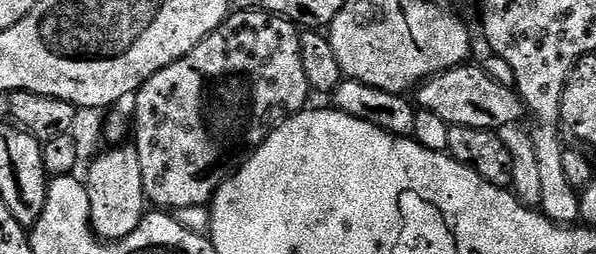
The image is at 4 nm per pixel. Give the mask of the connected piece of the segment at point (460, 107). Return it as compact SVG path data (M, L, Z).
M470 67L453 68L423 80L416 89L417 107L436 114L436 118L444 118L444 122L451 126L459 124L497 130L519 123L523 119L521 116L524 116L524 109L517 91L508 86L500 86L500 82L492 79L481 67Z

